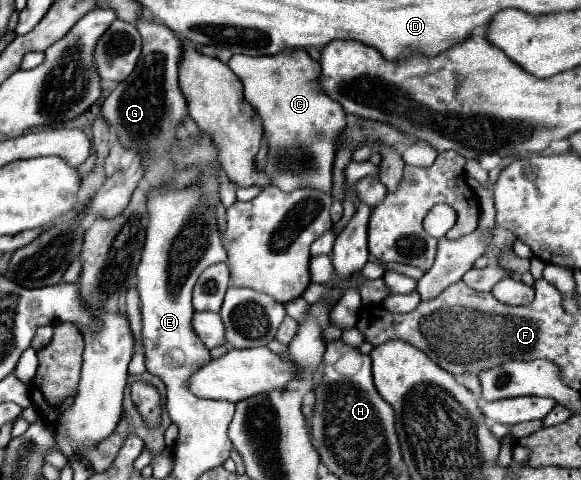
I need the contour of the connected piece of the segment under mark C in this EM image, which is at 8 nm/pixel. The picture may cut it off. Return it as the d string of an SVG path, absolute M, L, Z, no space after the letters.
M295 47L263 57L233 55L227 65L243 83L245 101L251 103L263 119L265 141L269 145L265 171L273 179L273 185L285 191L313 185L317 189L329 189L331 193L335 141L345 127L345 111L317 87L319 63L313 61L305 49Z

